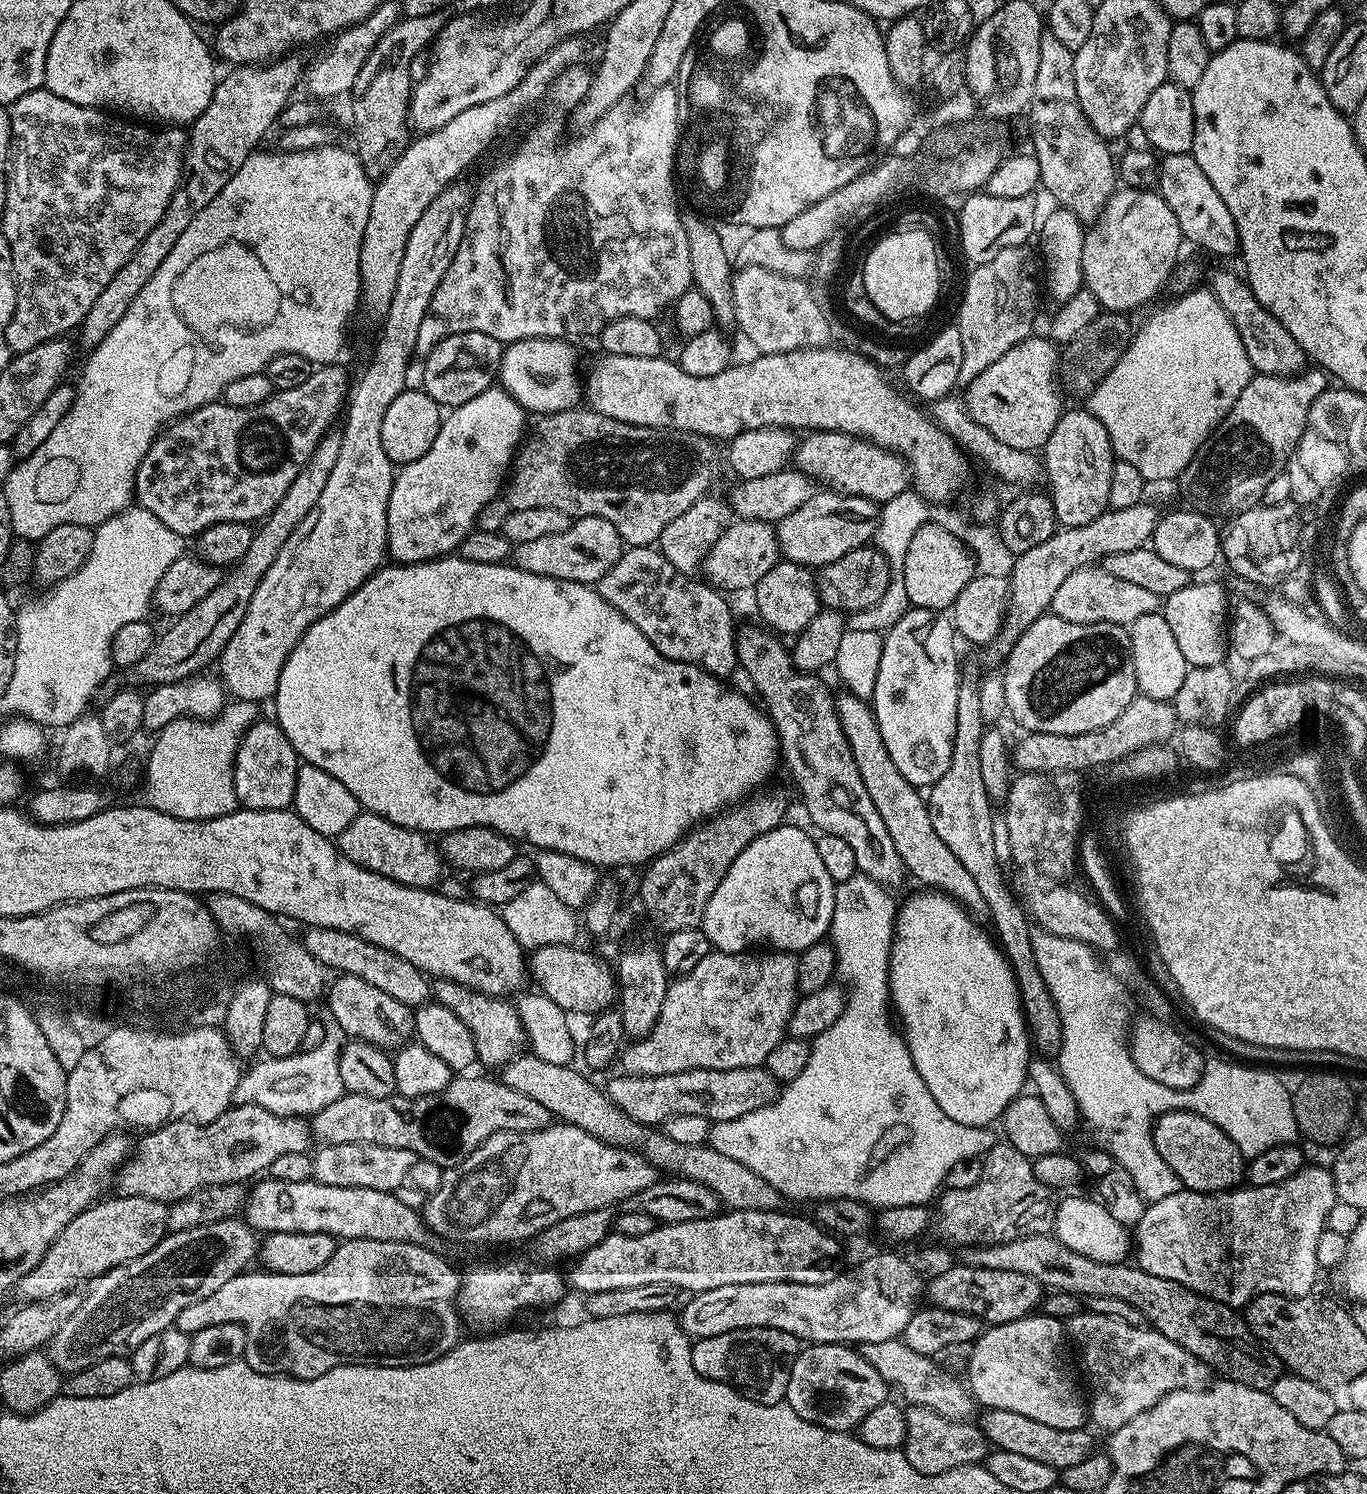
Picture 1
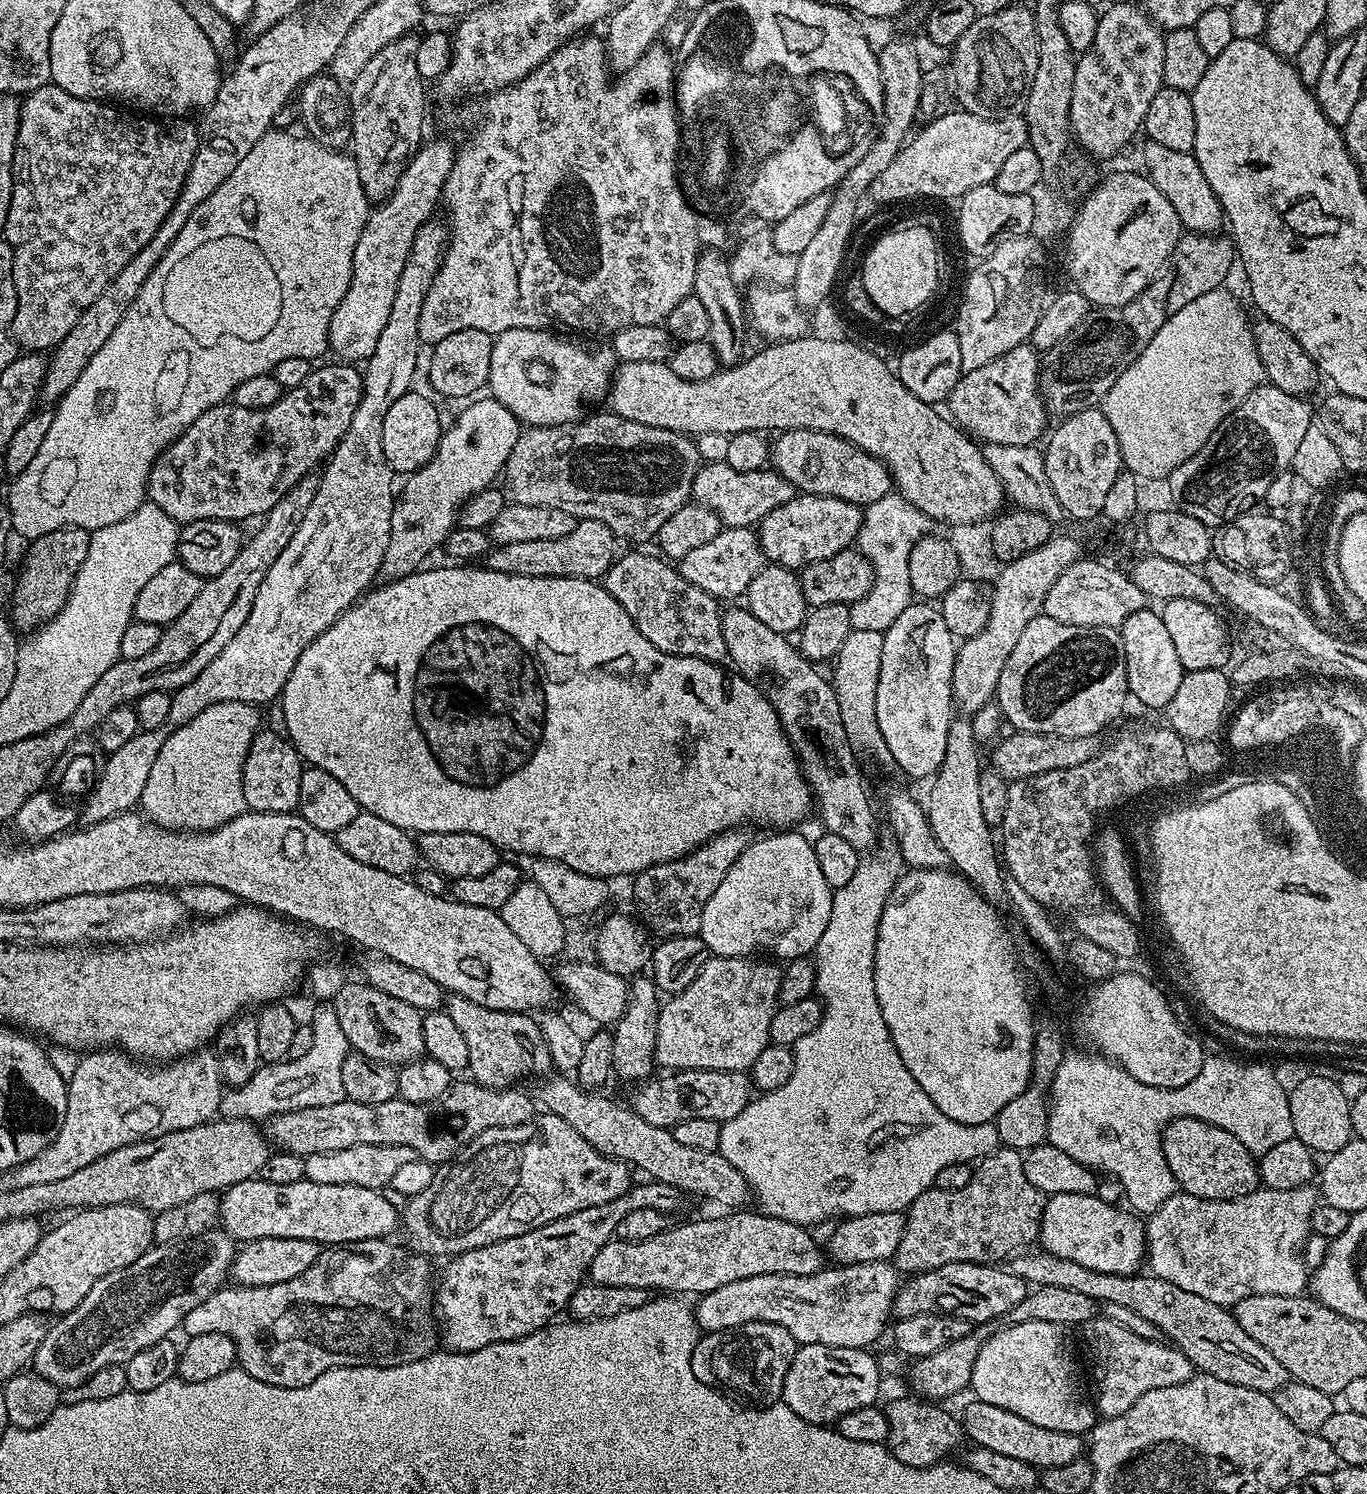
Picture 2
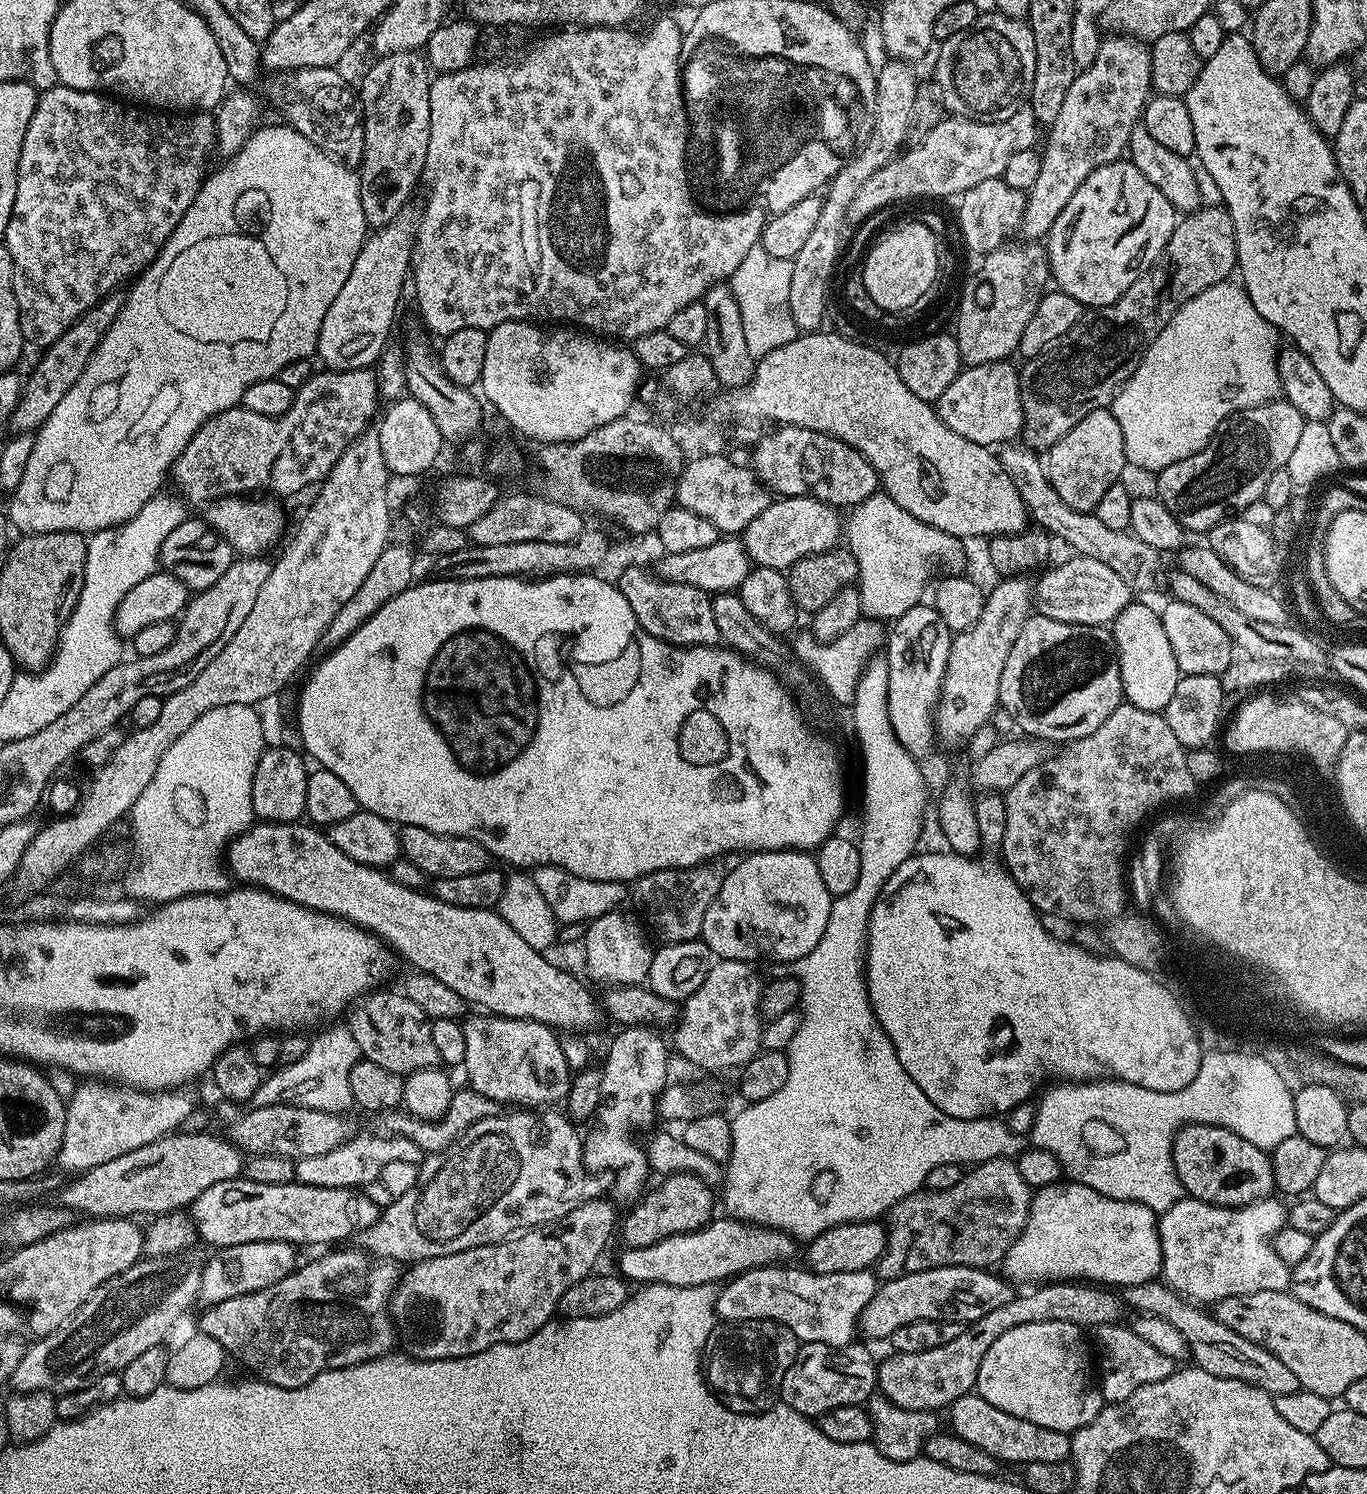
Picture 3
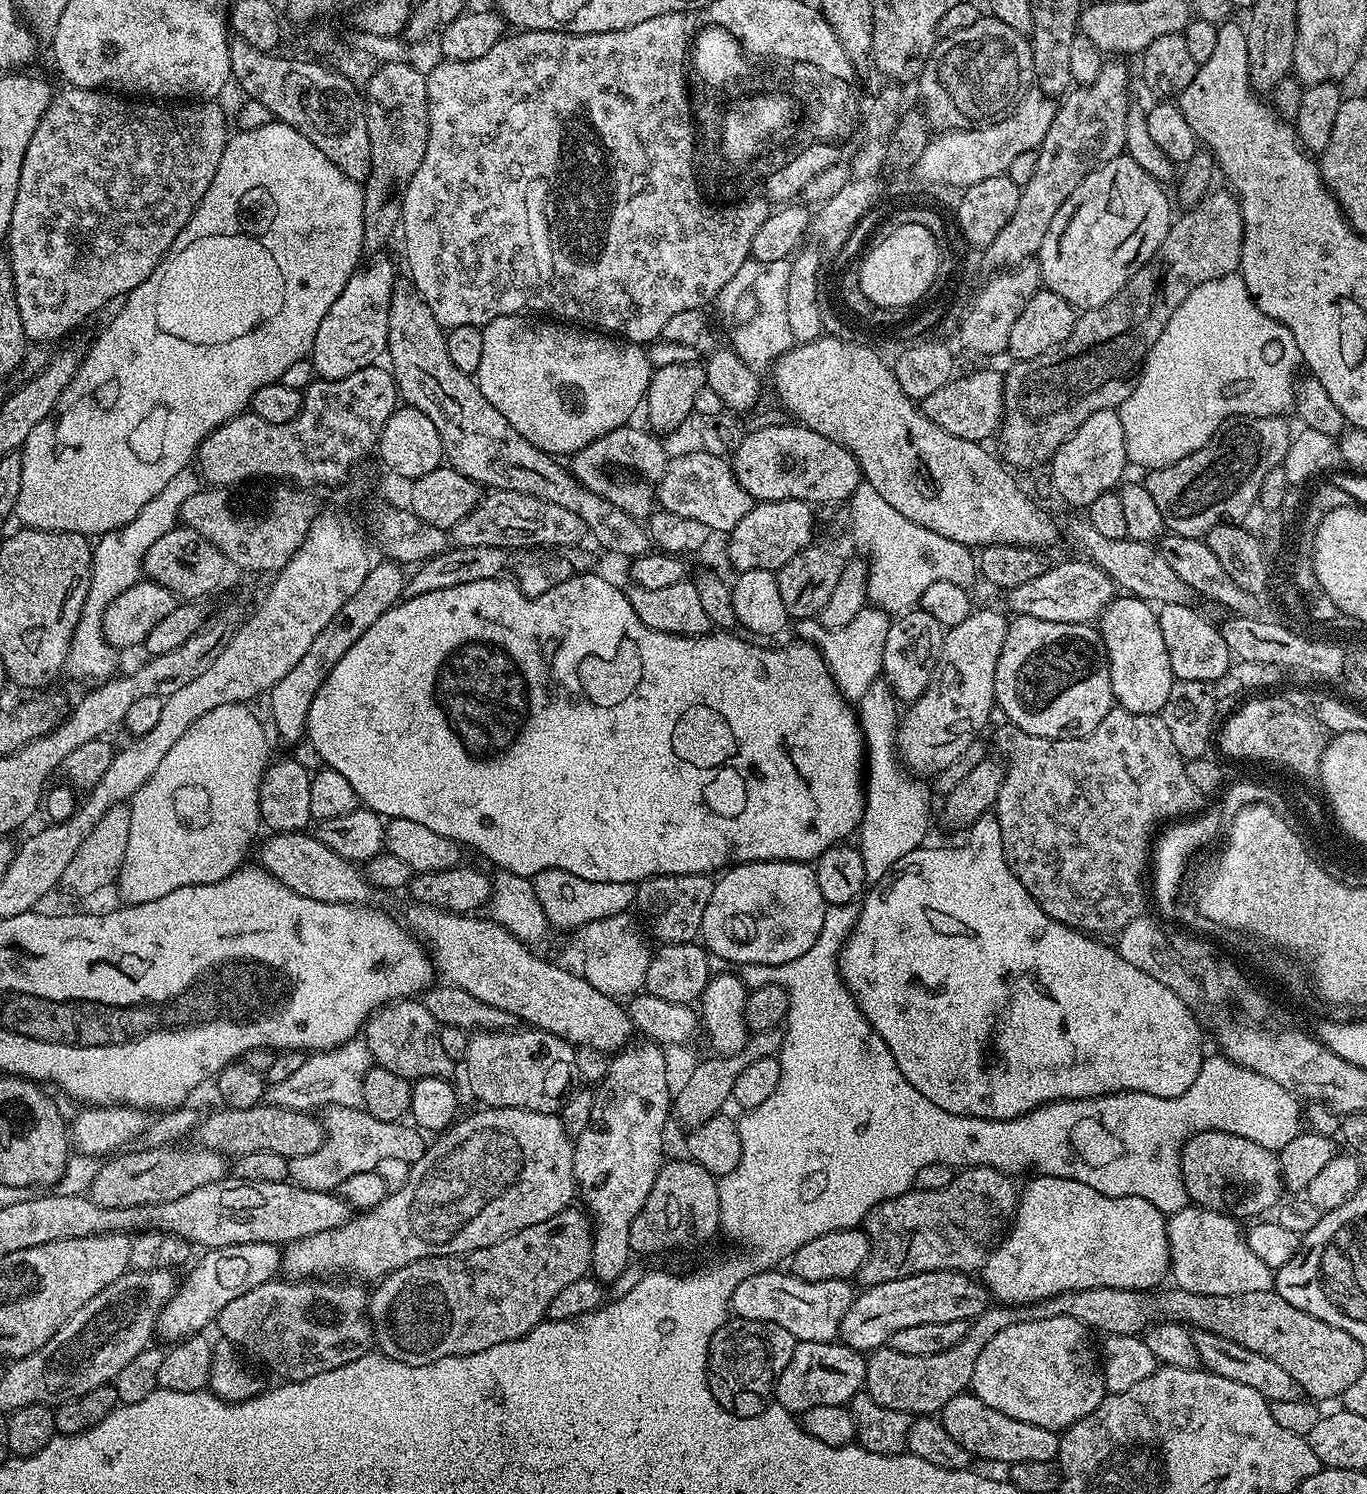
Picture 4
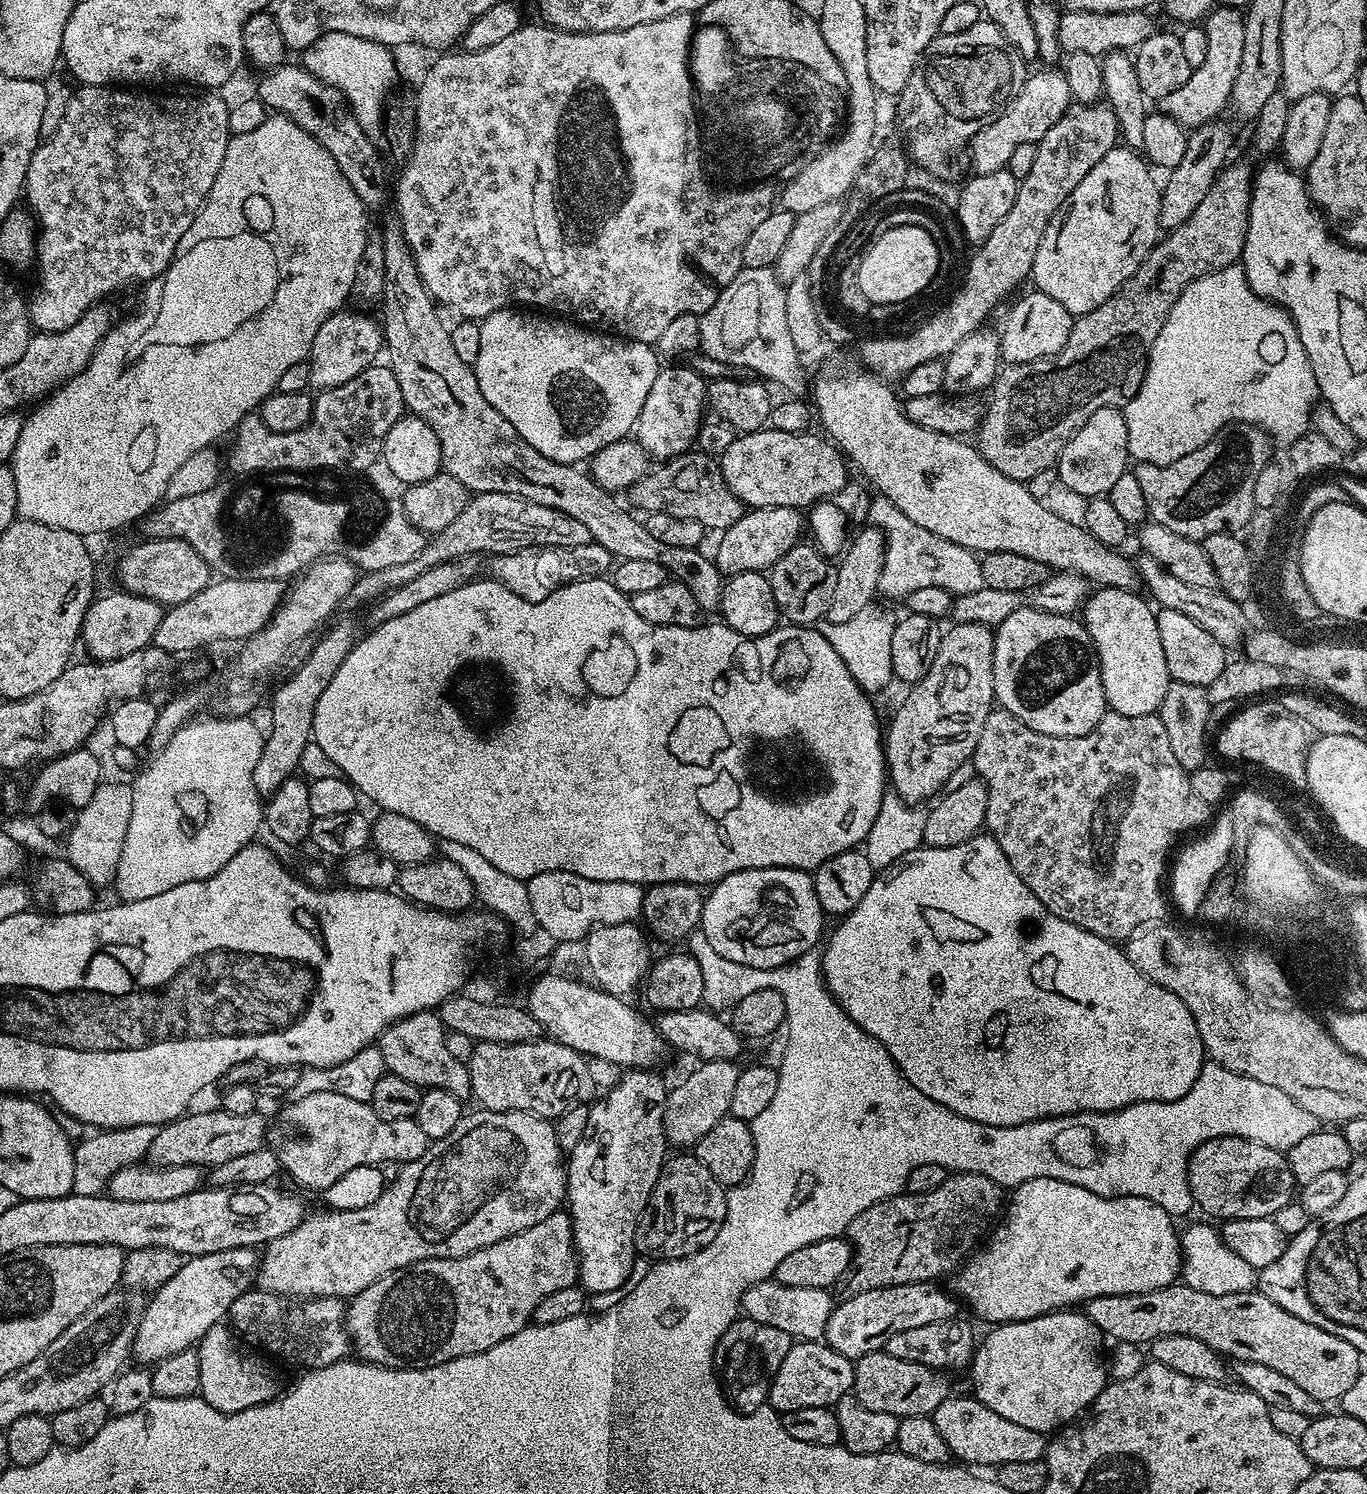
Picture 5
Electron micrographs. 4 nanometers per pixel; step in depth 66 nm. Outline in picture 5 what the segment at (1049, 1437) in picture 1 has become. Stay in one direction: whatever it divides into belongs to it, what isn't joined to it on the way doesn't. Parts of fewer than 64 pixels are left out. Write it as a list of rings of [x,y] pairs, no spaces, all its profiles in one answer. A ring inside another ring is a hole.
[[[948,1395],[942,1406],[938,1406],[938,1410],[934,1410],[931,1414],[934,1426],[938,1426],[938,1434],[942,1434],[946,1446],[950,1446],[957,1461],[968,1466],[976,1466],[972,1464],[999,1466],[1006,1462],[1034,1462],[1045,1459],[1045,1433],[1029,1430],[1027,1426],[1018,1426],[1002,1418],[1002,1414],[994,1414],[994,1410],[990,1410],[990,1406],[976,1399],[975,1395],[967,1395]]]

